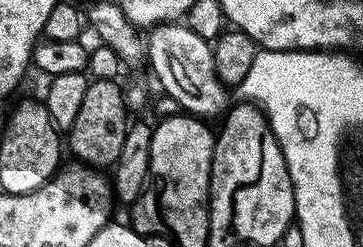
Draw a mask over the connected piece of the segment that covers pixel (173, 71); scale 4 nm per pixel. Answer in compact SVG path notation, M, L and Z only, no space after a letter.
M164 23L151 29L146 36L146 60L161 86L185 113L211 118L221 115L229 107L229 91L215 70L213 45L185 23Z

